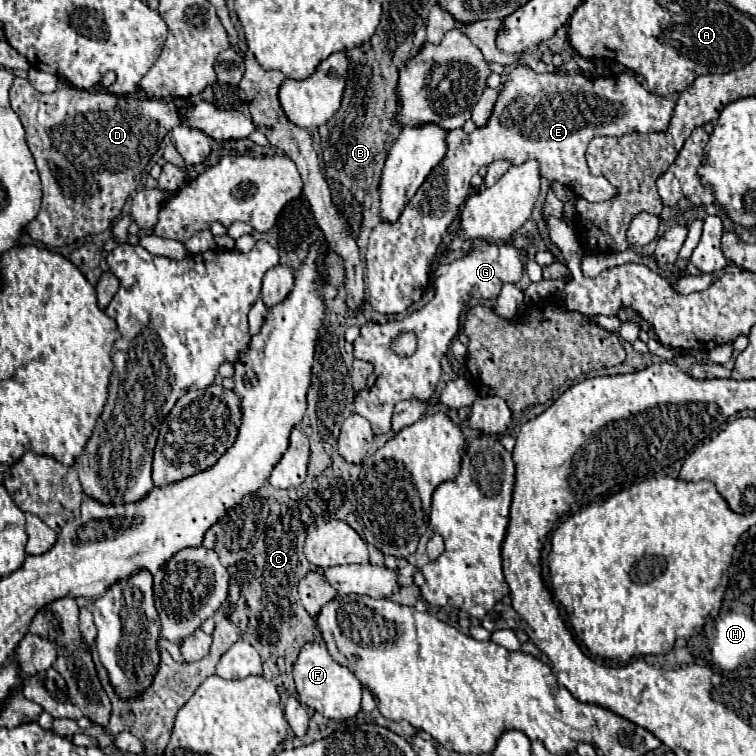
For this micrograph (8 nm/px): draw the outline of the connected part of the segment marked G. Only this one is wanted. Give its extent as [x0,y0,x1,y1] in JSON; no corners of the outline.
[355,235,533,435]

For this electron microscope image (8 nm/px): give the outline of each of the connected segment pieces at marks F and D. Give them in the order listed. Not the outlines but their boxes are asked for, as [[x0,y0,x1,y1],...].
[[293,641,361,721],[11,77,191,247]]

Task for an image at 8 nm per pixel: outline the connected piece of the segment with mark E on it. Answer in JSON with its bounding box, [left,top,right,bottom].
[365,65,675,313]

